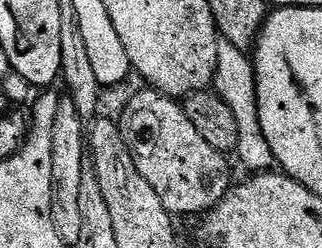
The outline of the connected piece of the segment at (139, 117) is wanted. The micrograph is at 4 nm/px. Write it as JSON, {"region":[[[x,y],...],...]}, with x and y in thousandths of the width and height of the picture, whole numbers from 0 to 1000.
{"region":[[[447,363],[404,391],[388,452],[370,476],[419,681],[444,698],[457,746],[481,762],[494,810],[506,810],[506,843],[519,843],[528,867],[634,871],[674,835],[686,798],[711,774],[711,641],[630,569],[547,395],[497,367]]]}

